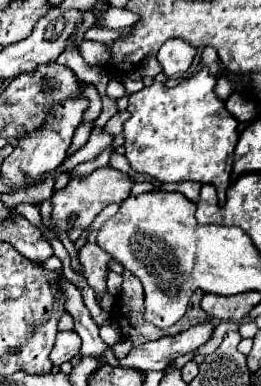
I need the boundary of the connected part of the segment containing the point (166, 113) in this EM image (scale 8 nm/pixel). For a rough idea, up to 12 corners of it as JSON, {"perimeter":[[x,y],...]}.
{"perimeter":[[199,69],[129,95],[135,173],[215,185],[223,205],[237,119]]}

